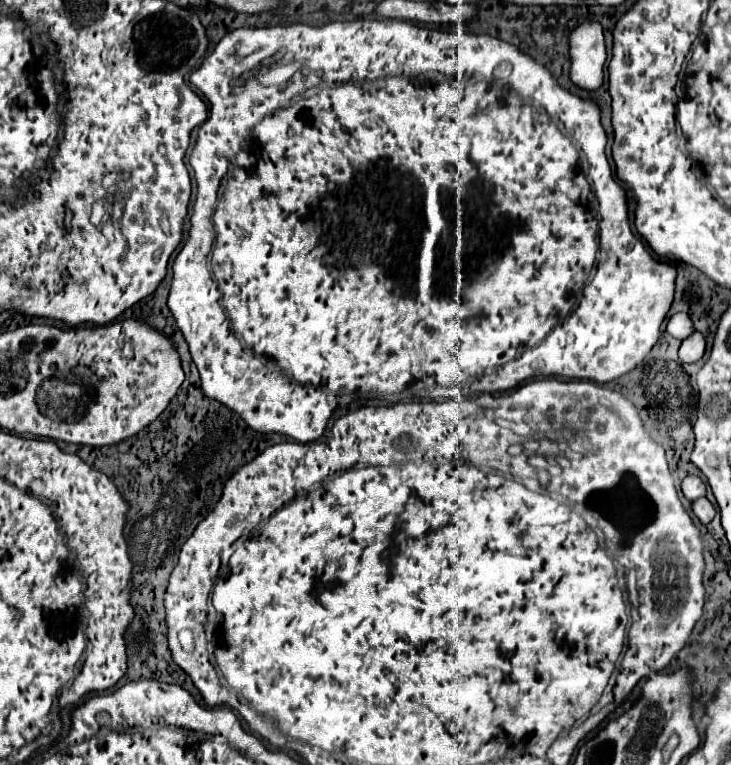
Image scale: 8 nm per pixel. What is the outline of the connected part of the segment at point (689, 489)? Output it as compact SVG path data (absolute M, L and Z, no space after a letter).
M689 475L689 477L685 477L683 479L683 483L681 483L681 491L683 491L683 495L689 499L689 501L695 501L695 499L699 499L699 497L705 497L705 483L699 479L699 477L695 477L695 475Z

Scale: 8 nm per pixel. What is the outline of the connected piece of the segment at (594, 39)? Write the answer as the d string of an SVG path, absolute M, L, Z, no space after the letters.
M599 23L579 25L571 37L571 81L587 91L597 91L603 85L603 65L607 59L603 29Z

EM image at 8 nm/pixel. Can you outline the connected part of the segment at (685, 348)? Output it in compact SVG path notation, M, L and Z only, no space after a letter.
M693 331L687 339L683 339L679 349L679 359L683 363L695 363L705 353L705 335L701 331Z

